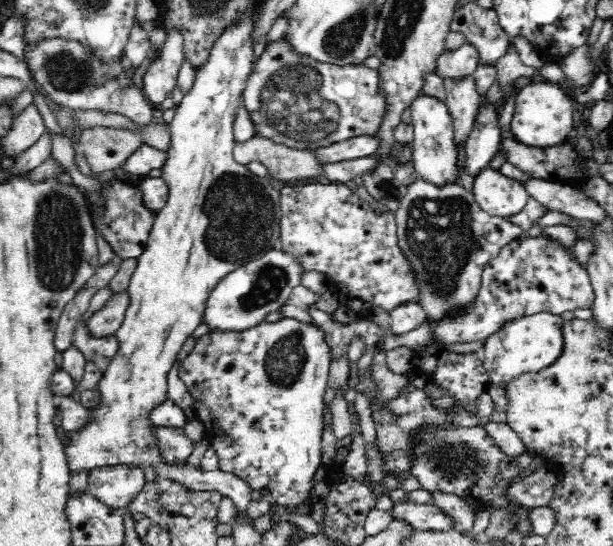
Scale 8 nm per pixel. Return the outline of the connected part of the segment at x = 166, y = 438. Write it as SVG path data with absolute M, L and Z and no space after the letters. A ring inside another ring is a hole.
M157 426L154 436L168 463L184 463L194 453L194 440L186 435L182 427Z

